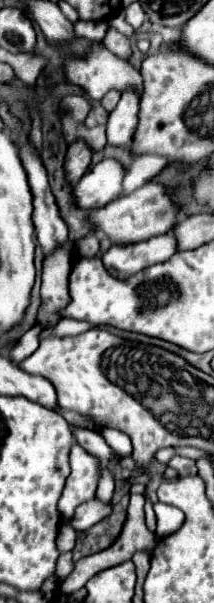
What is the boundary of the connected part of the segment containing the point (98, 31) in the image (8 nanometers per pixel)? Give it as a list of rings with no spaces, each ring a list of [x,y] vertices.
[[[78,20],[74,24],[74,32],[76,36],[82,36],[82,38],[90,38],[90,40],[102,40],[106,36],[106,30],[108,30],[108,24],[104,20],[98,20],[98,22],[84,22],[84,20]]]

